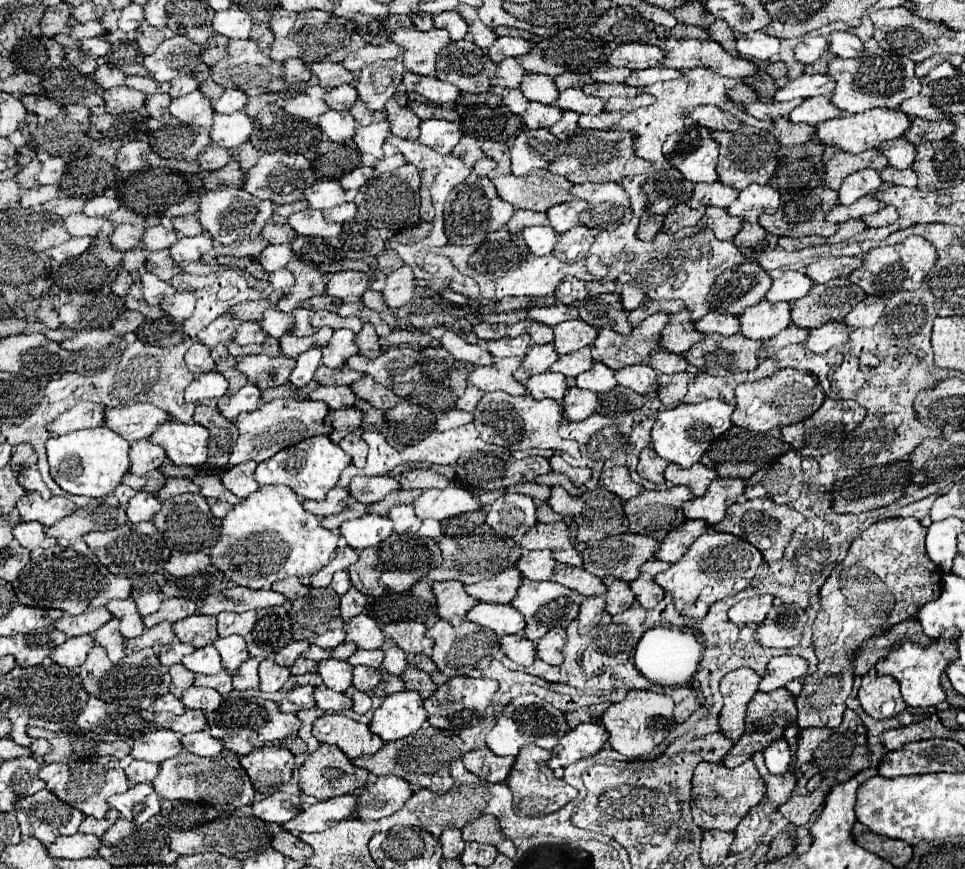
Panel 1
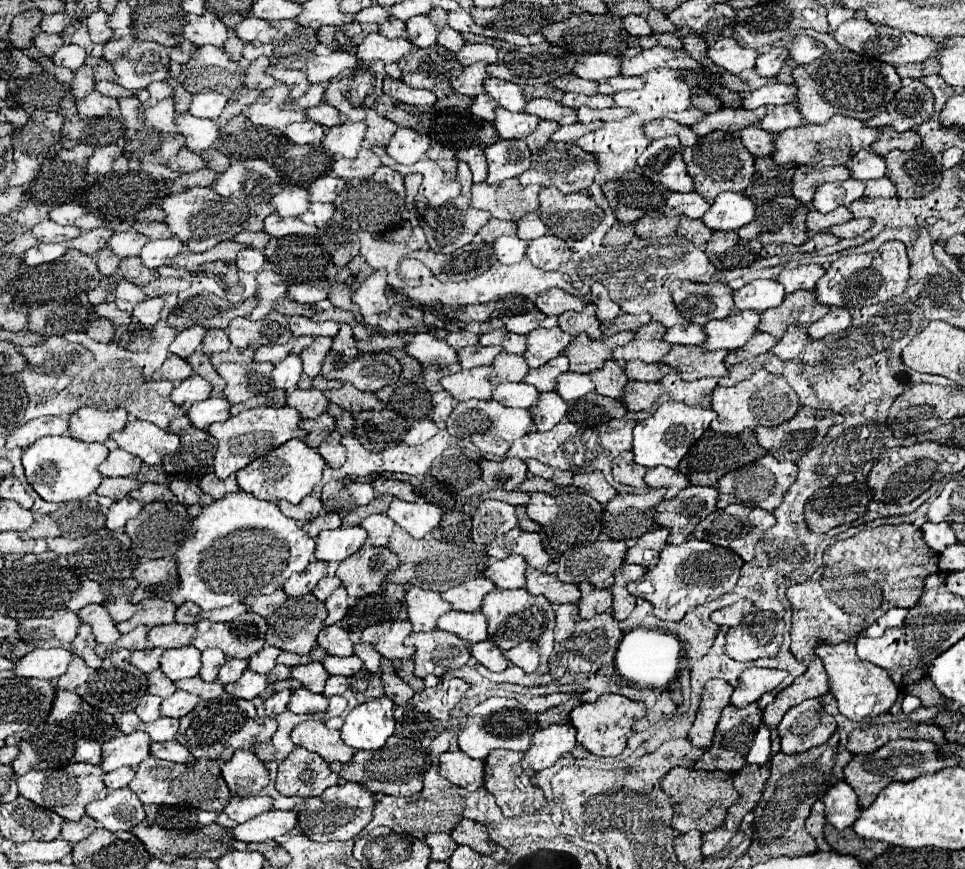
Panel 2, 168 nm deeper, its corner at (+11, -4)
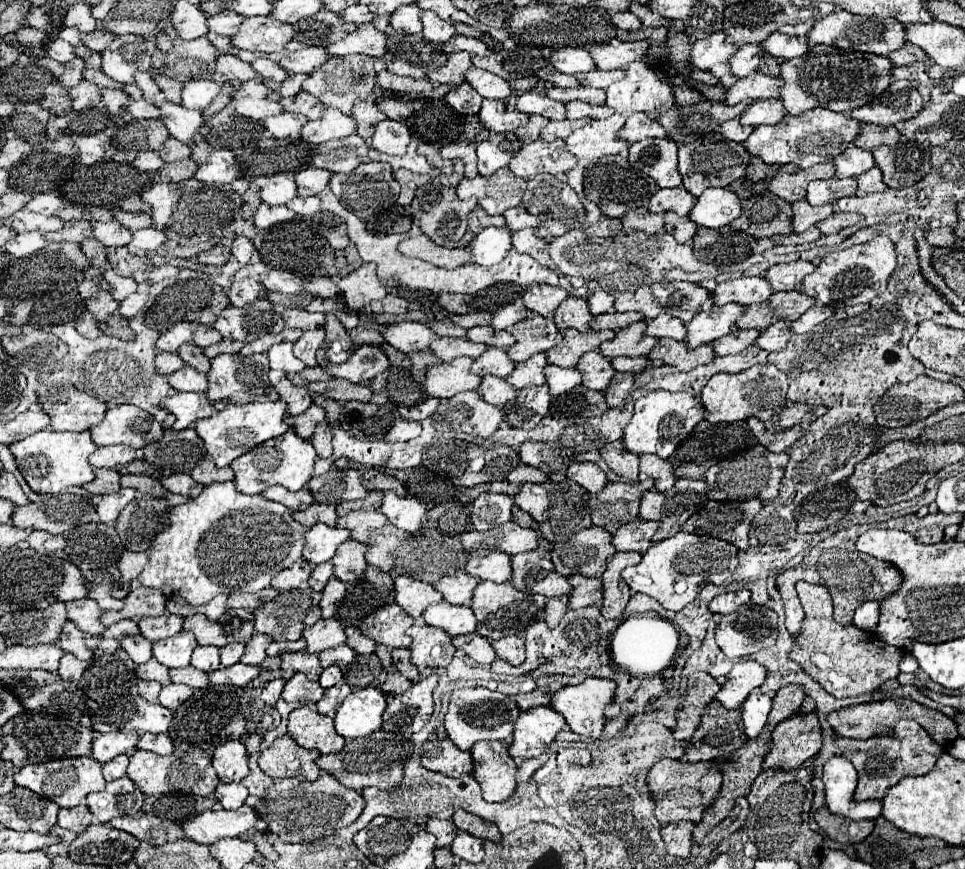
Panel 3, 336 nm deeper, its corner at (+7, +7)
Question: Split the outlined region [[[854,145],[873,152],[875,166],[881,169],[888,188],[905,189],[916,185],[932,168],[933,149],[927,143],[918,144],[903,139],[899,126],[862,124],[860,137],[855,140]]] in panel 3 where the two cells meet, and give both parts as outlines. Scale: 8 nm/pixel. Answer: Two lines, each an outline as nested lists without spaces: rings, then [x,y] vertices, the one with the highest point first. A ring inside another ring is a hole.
[[[862,124],[860,137],[855,140],[854,145],[862,149],[878,149],[879,146],[897,145],[903,137],[899,126],[882,126],[875,124]]]
[[[902,139],[897,145],[874,149],[873,157],[888,188],[905,189],[916,185],[930,173],[932,152],[927,143],[918,144]]]

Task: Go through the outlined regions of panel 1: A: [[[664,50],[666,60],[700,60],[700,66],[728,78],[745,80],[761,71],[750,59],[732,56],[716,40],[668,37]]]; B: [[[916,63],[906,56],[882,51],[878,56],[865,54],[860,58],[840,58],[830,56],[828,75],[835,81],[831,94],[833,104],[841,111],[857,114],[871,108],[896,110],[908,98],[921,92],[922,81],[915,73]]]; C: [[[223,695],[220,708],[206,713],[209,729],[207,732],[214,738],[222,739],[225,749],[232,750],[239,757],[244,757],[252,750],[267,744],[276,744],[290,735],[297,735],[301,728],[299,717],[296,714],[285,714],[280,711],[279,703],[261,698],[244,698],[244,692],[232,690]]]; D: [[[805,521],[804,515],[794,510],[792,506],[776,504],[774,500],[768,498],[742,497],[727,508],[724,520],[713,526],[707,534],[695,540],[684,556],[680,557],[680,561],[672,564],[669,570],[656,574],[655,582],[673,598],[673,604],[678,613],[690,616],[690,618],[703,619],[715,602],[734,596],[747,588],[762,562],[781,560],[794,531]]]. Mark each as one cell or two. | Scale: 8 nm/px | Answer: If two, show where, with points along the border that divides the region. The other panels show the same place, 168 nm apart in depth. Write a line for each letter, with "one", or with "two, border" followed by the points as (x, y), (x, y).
A: one
B: one
C: one
D: two, border (712, 528), (716, 531), (728, 531), (746, 539), (759, 551), (765, 560)

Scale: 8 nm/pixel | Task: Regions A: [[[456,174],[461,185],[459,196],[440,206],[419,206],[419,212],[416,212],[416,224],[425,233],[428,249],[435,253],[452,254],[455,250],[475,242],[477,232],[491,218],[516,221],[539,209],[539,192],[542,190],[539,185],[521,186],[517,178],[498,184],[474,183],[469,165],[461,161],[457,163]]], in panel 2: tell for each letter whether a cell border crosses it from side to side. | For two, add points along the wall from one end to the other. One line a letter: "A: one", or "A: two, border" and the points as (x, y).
A: two, border (474, 183), (470, 186), (469, 205), (485, 210), (491, 217)

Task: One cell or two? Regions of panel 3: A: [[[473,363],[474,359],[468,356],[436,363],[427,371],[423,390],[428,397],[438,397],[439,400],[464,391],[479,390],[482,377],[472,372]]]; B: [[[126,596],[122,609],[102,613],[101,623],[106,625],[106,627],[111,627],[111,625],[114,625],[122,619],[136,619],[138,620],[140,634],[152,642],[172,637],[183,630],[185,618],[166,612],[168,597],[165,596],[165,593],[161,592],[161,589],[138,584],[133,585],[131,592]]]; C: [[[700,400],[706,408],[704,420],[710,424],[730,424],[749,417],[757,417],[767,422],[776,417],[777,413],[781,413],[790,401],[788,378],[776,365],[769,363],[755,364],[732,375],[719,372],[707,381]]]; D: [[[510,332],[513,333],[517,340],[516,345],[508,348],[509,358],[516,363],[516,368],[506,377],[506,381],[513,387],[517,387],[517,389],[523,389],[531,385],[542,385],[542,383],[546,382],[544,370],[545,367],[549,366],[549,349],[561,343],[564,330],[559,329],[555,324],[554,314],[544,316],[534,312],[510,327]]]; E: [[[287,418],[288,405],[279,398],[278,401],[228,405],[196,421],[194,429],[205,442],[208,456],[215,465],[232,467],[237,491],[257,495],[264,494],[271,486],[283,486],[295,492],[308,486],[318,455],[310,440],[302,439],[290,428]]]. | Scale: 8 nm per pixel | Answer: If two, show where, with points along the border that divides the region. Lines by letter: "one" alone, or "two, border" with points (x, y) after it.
A: one
B: two, border (165, 612), (157, 616), (144, 616), (138, 620)
C: one
D: two, border (547, 352), (537, 352), (516, 364)
E: two, border (290, 428), (278, 436), (260, 442), (238, 456), (230, 465)

